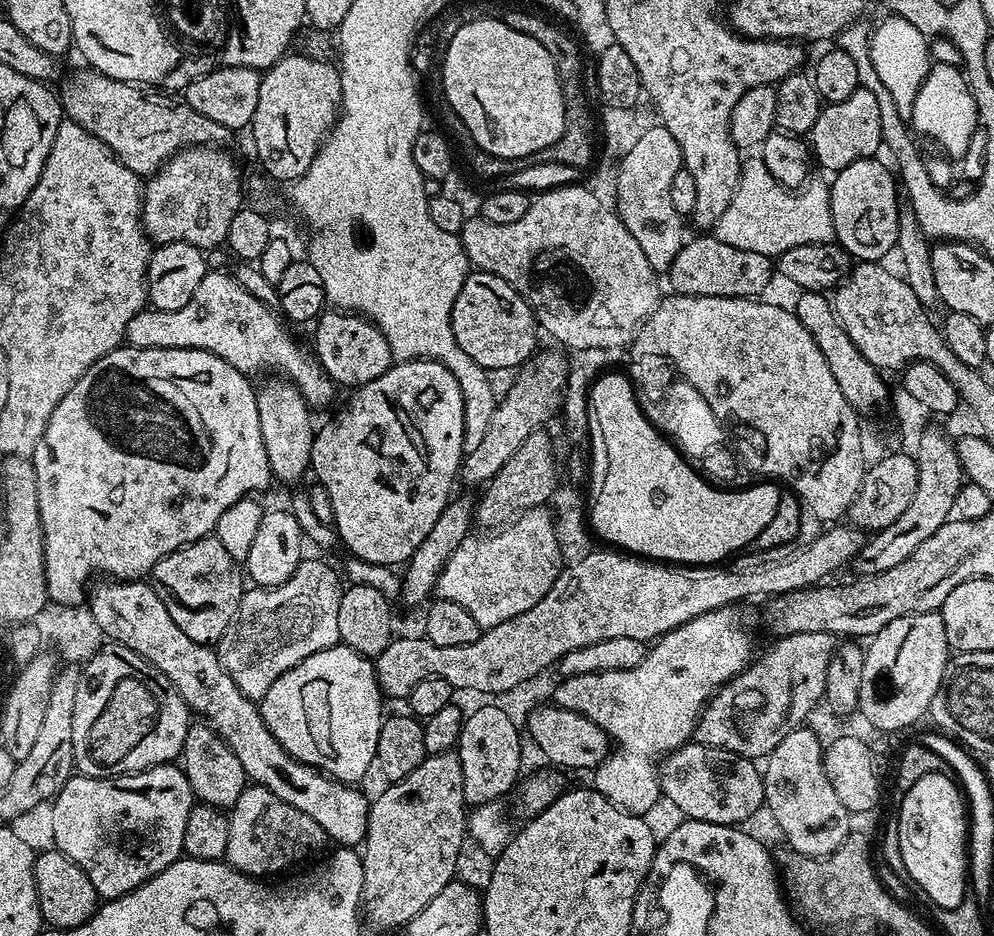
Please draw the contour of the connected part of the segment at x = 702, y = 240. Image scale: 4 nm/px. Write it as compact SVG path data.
M700 234L697 240L689 239L683 244L666 276L672 279L671 291L681 296L760 298L774 279L774 260L766 254L754 254L754 250L726 246L726 242L714 234Z

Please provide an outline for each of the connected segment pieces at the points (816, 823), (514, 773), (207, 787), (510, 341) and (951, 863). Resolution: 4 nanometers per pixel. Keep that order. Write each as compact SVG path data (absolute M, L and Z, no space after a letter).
M810 727L794 728L768 753L768 765L762 768L766 812L776 819L777 826L784 831L788 839L787 847L800 856L829 856L850 835L849 813L846 806L838 802L838 794L834 794L834 786L830 786L830 778L826 778L824 749Z
M484 704L481 706L477 712L469 711L467 713L466 719L464 721L464 725L462 726L462 730L460 731L460 743L458 745L458 755L461 760L462 766L462 790L464 791L465 802L468 806L475 806L477 804L490 804L496 801L499 801L501 798L499 796L504 796L513 791L517 787L518 781L521 779L522 771L520 772L520 736L522 740L522 732L516 729L516 724L511 720L510 717L507 716L506 713L503 712L500 708L495 708L492 704Z
M207 722L189 723L178 764L184 769L186 782L190 782L193 797L199 803L209 804L221 810L232 809L250 784L246 770L242 770L242 762L238 762L234 750L230 750L230 746L222 742L222 738Z
M469 271L462 290L458 290L458 298L454 298L452 311L452 338L466 358L489 370L519 369L527 365L537 351L536 332L538 325L531 306L510 282L489 272Z
M947 771L926 774L926 778L918 778L899 798L900 817L894 831L900 847L899 863L908 867L907 879L919 891L921 888L937 909L958 906L970 888L969 817L960 784Z

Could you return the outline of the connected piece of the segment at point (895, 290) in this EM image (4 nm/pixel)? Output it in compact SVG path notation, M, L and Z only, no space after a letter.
M880 262L857 263L840 281L831 302L840 325L850 334L850 342L876 368L888 373L895 368L903 370L915 360L930 360L944 372L960 376L960 362L946 346L943 331L932 325L929 309L924 308L905 278L890 274Z

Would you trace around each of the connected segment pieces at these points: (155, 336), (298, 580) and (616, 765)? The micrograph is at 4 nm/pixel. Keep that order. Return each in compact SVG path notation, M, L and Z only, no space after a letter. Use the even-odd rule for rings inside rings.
M209 271L202 278L198 290L194 290L190 302L181 306L179 310L158 310L148 306L143 312L134 314L128 323L126 340L133 348L193 348L194 350L206 350L210 354L218 354L234 370L238 370L243 376L255 377L255 372L264 372L270 368L271 373L279 374L296 385L296 389L302 394L302 398L313 409L324 408L332 400L332 395L338 391L337 385L332 381L324 369L311 355L308 356L300 349L300 344L284 329L285 321L275 311L266 307L253 294L244 289L232 274L227 271Z
M308 558L301 559L294 574L290 574L290 578L277 588L252 586L245 591L230 626L226 626L222 638L216 641L214 651L226 674L230 674L230 678L234 680L238 690L246 694L246 698L259 702L266 690L274 686L274 678L286 674L286 670L298 666L298 662L310 658L310 654L318 654L340 644L338 602L341 591L342 583L340 584L339 578L336 577L335 570L320 560Z
M736 606L710 610L682 626L671 628L647 649L642 662L633 669L578 674L565 676L560 680L561 684L556 688L555 703L590 718L590 722L598 725L609 741L616 740L616 748L614 744L610 752L610 762L605 763L602 768L602 791L615 808L644 817L646 810L661 796L658 761L672 752L672 740L691 741L704 705L723 684L727 684L752 663L752 636L748 633L748 620L740 610Z

